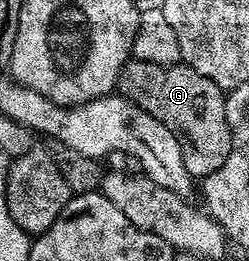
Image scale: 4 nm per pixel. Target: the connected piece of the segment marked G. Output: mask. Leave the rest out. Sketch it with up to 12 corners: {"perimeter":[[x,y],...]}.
{"perimeter":[[134,58],[124,96],[177,138],[193,178],[229,158],[224,89]]}

